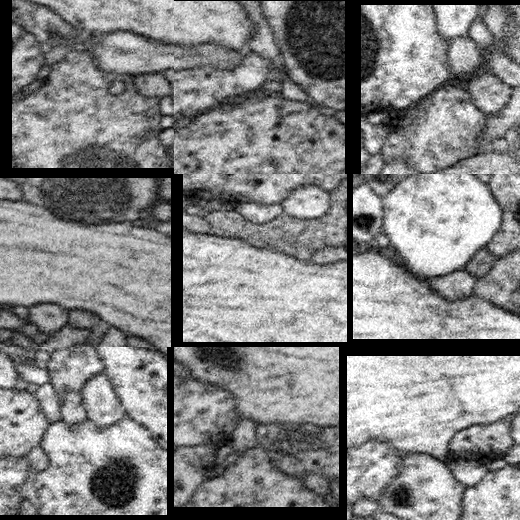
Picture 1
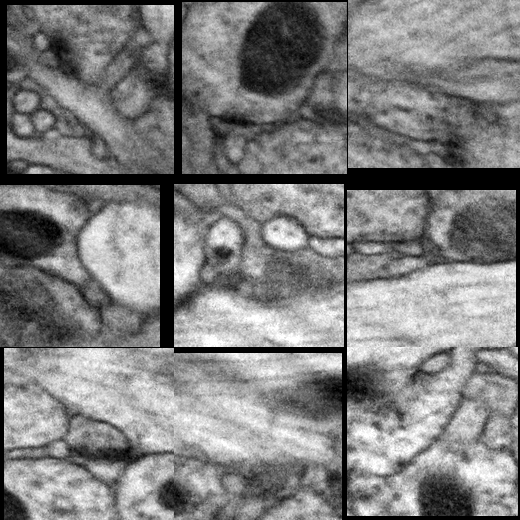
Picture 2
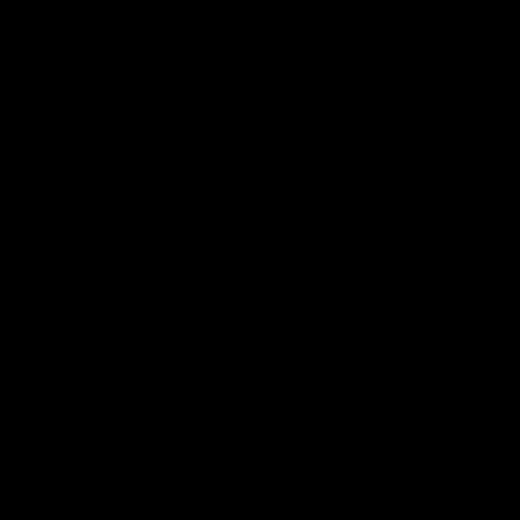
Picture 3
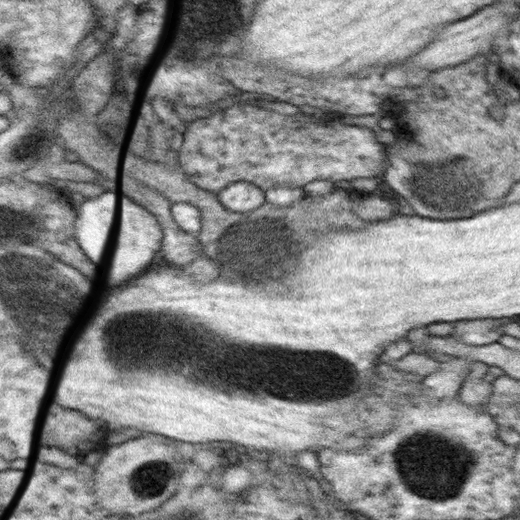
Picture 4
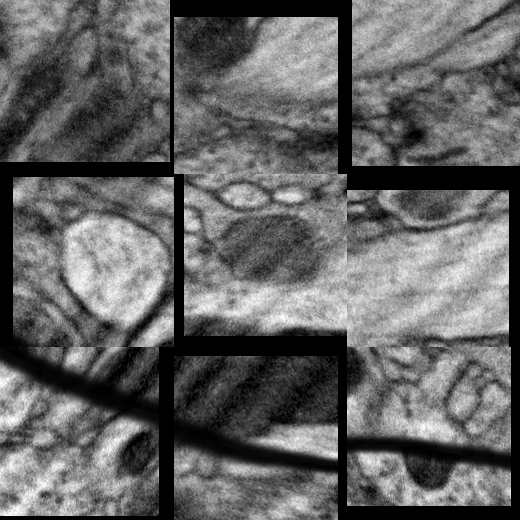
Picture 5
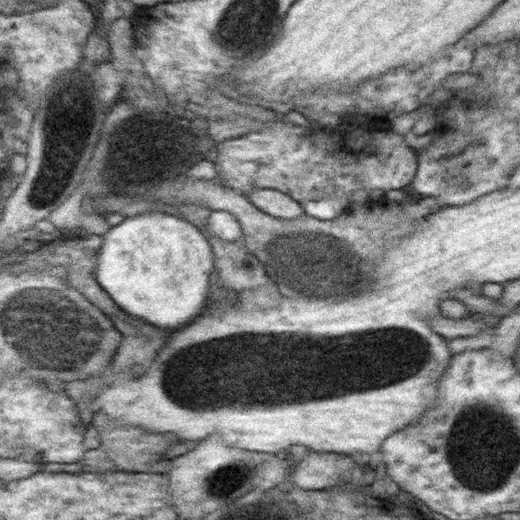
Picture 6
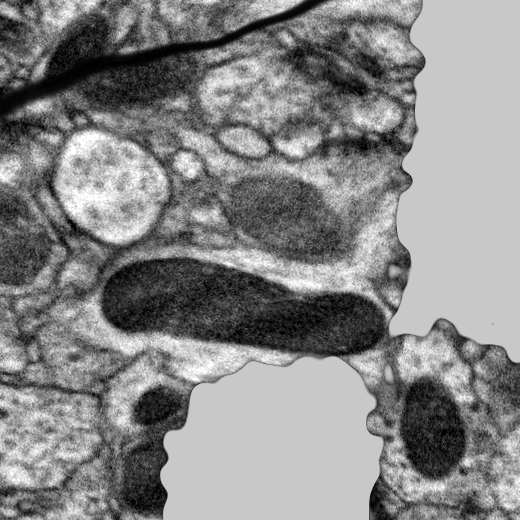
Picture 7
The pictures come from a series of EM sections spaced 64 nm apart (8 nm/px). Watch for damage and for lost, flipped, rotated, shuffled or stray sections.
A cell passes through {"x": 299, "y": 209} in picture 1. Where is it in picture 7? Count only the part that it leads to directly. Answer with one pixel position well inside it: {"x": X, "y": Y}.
{"x": 239, "y": 140}

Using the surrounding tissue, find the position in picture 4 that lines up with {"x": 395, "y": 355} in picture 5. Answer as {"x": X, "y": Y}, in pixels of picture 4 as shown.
{"x": 398, "y": 365}

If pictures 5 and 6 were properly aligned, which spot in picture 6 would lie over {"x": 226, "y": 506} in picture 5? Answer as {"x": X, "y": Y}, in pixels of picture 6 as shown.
{"x": 302, "y": 517}

